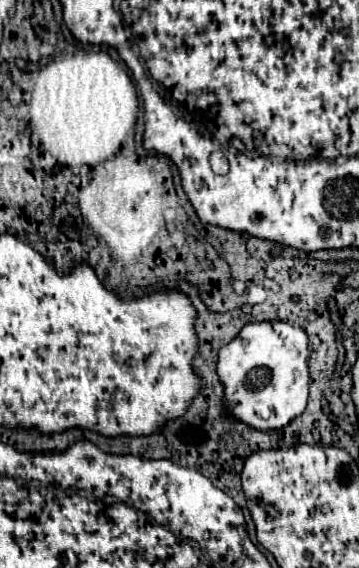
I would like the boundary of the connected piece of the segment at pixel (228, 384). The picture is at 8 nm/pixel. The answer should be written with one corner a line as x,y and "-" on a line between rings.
253,322
219,350
217,372
223,380
223,404
233,420
259,432
285,428
307,406
309,388
307,334
289,322

